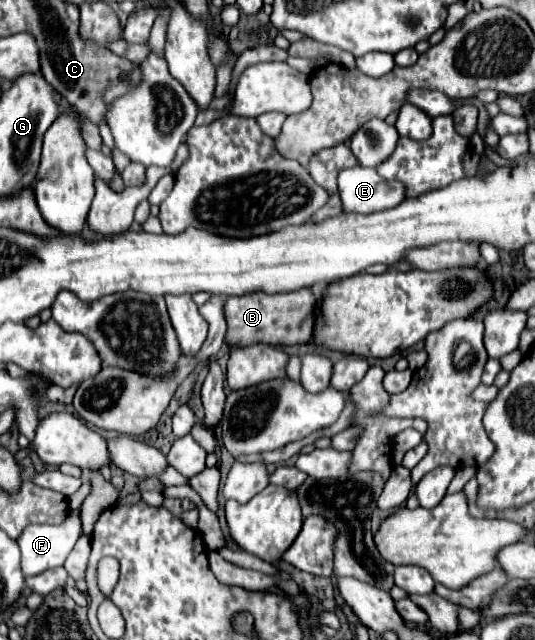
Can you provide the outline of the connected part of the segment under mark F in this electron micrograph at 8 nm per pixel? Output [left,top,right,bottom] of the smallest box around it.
[17,509,81,577]

